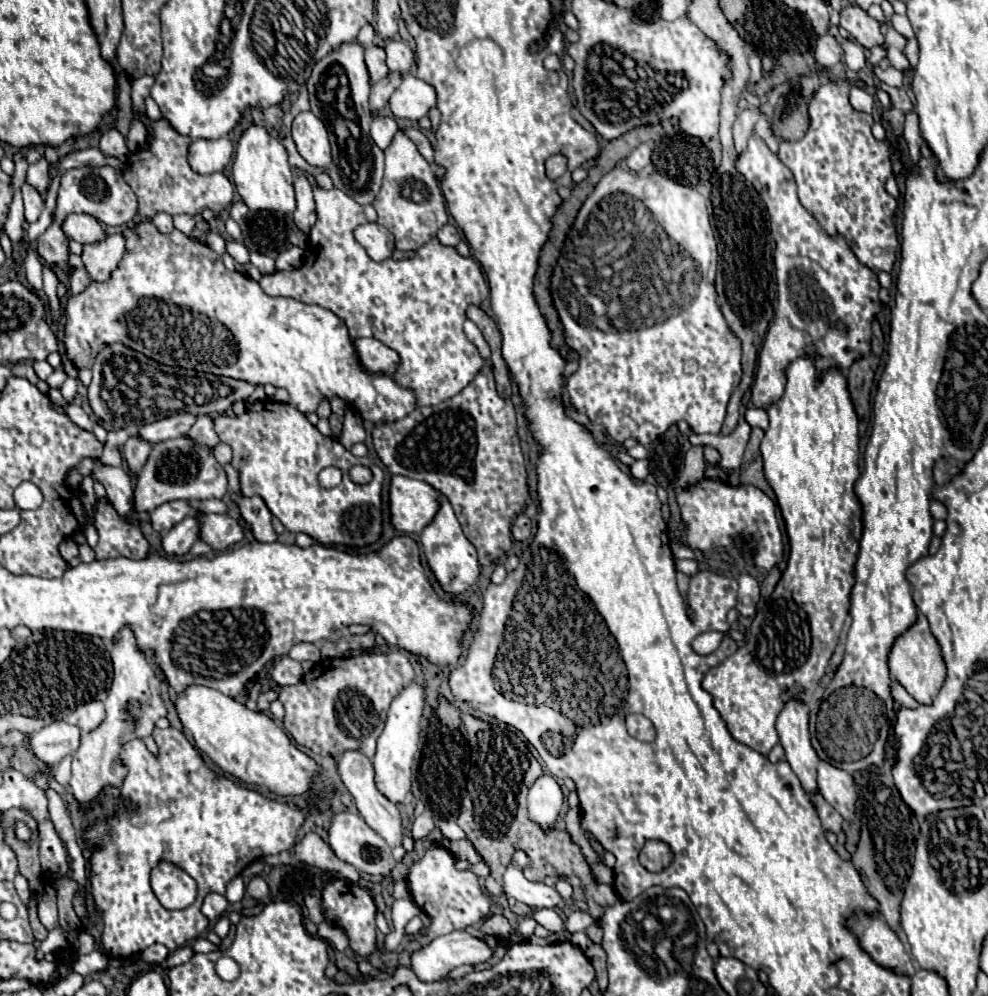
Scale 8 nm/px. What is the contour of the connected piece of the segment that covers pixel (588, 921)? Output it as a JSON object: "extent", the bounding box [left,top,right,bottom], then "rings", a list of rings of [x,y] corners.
{"extent":[567,912,597,934],"rings":[[[571,912],[567,918],[567,932],[575,934],[575,932],[585,931],[590,925],[594,924],[597,920],[594,919],[587,912]]]}

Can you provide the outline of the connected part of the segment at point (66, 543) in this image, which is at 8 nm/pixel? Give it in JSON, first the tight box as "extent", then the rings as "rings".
{"extent":[59,538,79,562],"rings":[[[67,538],[67,540],[63,540],[63,544],[59,544],[59,554],[63,556],[65,562],[71,562],[73,558],[79,556],[78,545],[71,538]]]}

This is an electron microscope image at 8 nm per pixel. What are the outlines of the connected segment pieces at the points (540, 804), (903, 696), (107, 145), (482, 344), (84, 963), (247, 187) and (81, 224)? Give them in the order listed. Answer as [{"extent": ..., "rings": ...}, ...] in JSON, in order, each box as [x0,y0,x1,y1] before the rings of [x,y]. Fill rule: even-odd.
[{"extent":[527,774,563,830],"rings":[[[541,774],[529,788],[527,804],[533,822],[537,822],[545,830],[555,828],[555,820],[563,806],[563,792],[557,780],[549,774]]]},{"extent":[891,680,919,708],"rings":[[[893,680],[893,684],[891,684],[891,692],[893,692],[893,698],[901,704],[901,706],[905,706],[905,708],[917,708],[919,704],[909,696],[909,692],[897,682],[897,680]]]},{"extent":[99,130,129,158],"rings":[[[109,130],[107,134],[103,134],[101,140],[99,140],[99,148],[101,148],[105,154],[117,156],[117,158],[125,158],[125,156],[129,154],[127,144],[125,144],[125,138],[123,138],[117,130]]]},{"extent":[465,320,491,360],"rings":[[[465,320],[465,336],[479,348],[479,352],[481,352],[481,356],[483,358],[487,358],[489,360],[489,356],[491,356],[491,350],[489,350],[489,346],[487,346],[487,342],[485,342],[485,338],[483,338],[483,334],[479,332],[479,328],[471,322],[471,320]]]},{"extent":[73,951,107,976],"rings":[[[93,951],[89,955],[80,955],[73,963],[73,971],[82,976],[89,976],[105,968],[107,965],[106,955],[101,951]]]},{"extent":[233,124,295,214],"rings":[[[251,124],[241,134],[233,160],[233,182],[251,210],[279,210],[287,214],[295,210],[293,172],[287,162],[287,150],[263,126]]]},{"extent":[63,214,105,244],"rings":[[[87,214],[67,216],[67,220],[63,220],[63,232],[67,238],[73,238],[81,244],[89,244],[89,242],[97,242],[105,238],[99,222]]]}]

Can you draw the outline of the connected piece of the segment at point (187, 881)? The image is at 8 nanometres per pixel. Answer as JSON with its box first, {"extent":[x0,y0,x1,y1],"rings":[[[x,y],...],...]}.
{"extent":[151,860,197,910],"rings":[[[161,860],[151,870],[151,888],[169,910],[187,908],[197,898],[197,882],[169,860]]]}

